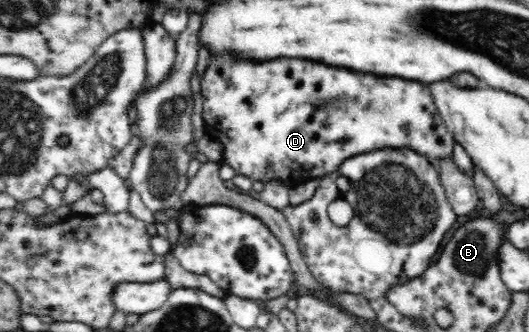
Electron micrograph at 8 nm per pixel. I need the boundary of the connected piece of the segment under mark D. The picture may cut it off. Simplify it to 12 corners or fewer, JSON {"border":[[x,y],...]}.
{"border":[[209,60],[205,133],[286,185],[456,143],[427,84]]}

